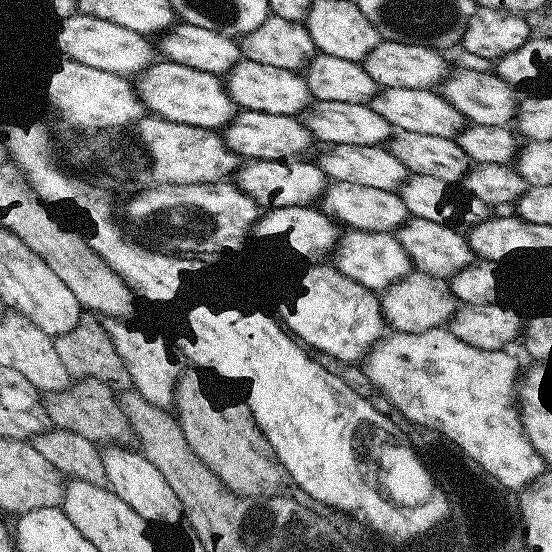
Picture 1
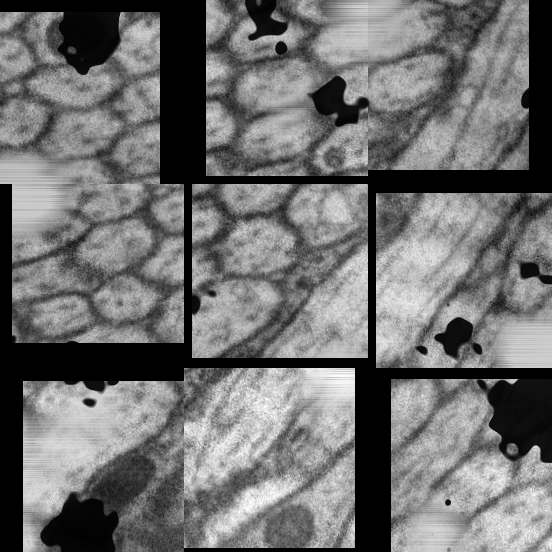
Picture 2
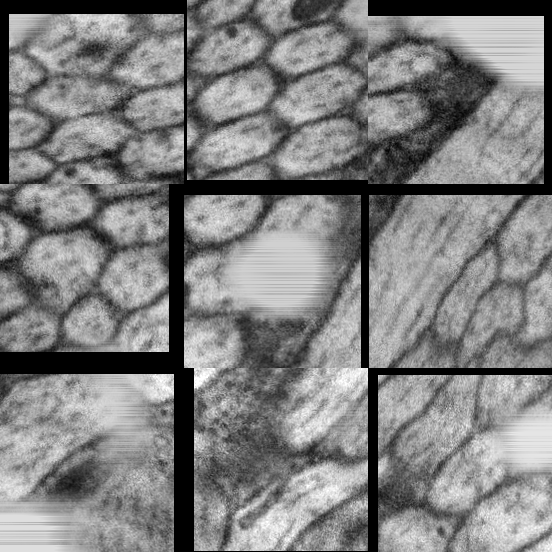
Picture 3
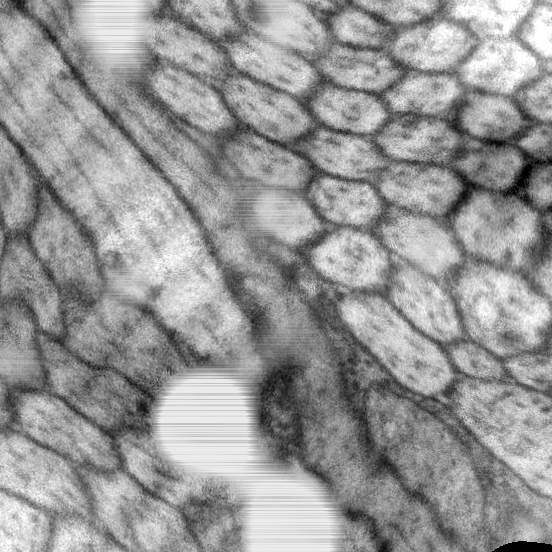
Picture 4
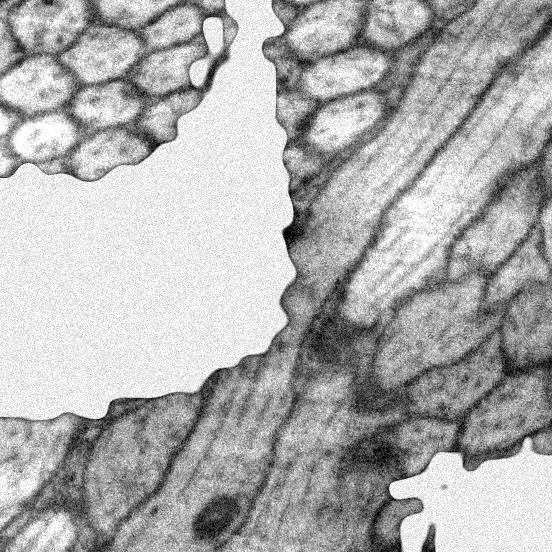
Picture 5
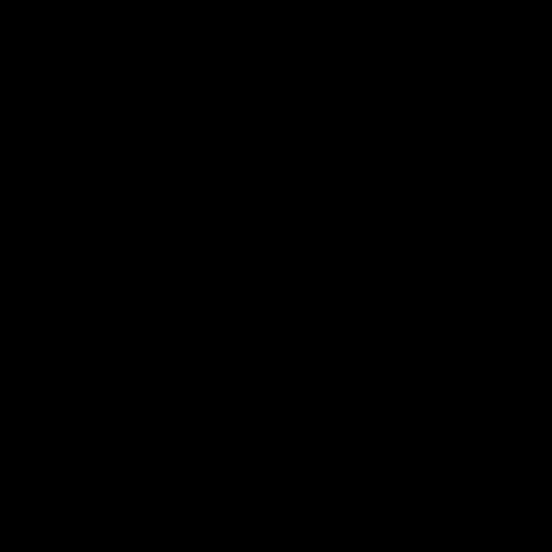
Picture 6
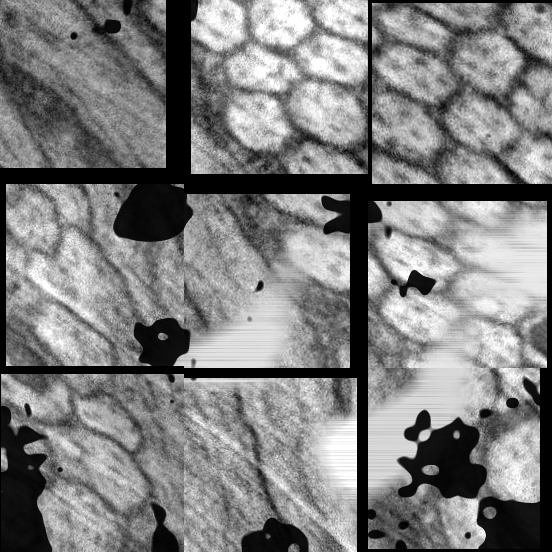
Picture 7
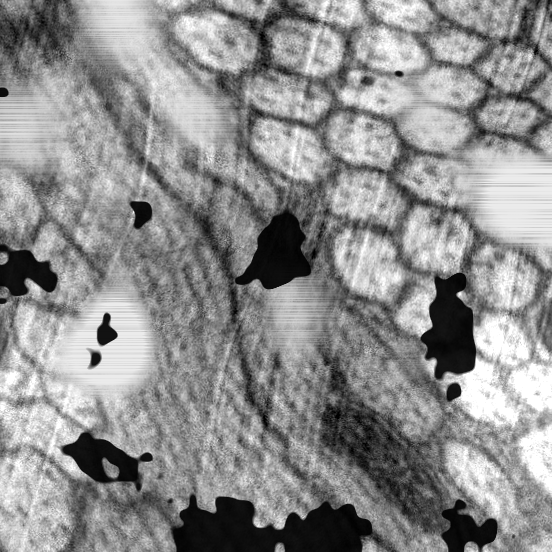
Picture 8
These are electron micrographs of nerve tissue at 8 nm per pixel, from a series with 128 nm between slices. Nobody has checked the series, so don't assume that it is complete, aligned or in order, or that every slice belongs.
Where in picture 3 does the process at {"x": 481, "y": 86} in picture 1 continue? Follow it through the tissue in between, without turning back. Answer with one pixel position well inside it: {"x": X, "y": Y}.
{"x": 17, "y": 129}

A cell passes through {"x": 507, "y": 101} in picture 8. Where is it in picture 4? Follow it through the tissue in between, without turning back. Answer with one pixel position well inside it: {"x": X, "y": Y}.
{"x": 430, "y": 95}

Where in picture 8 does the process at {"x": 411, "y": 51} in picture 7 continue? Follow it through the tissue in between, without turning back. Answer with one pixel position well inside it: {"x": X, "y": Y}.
{"x": 458, "y": 88}

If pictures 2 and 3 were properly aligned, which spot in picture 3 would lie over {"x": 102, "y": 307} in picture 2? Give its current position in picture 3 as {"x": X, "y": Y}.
{"x": 85, "y": 320}

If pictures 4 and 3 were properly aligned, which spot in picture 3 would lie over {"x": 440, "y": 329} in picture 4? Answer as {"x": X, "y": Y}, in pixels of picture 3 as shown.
{"x": 104, "y": 305}

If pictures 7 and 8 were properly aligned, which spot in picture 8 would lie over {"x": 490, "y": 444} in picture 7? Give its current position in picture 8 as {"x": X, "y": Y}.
{"x": 500, "y": 432}

